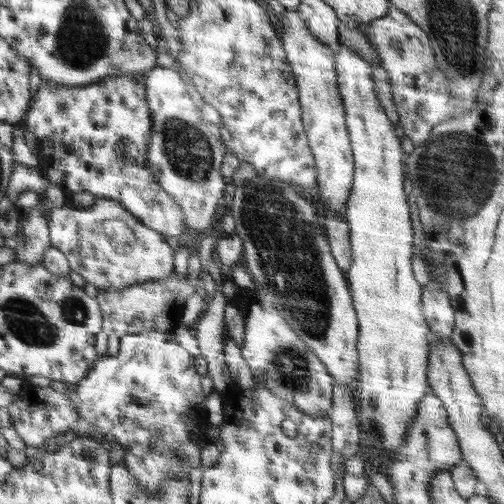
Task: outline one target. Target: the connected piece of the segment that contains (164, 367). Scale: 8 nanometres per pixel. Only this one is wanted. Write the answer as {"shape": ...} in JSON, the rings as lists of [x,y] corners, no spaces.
{"shape":[[[140,332],[128,334],[120,338],[120,351],[116,356],[106,355],[95,362],[75,389],[60,381],[52,381],[49,387],[60,394],[66,394],[70,403],[76,407],[79,419],[91,422],[102,440],[118,442],[124,449],[124,457],[128,472],[139,482],[144,492],[157,492],[163,482],[188,476],[187,464],[175,455],[175,444],[186,444],[192,441],[194,428],[207,426],[204,392],[201,376],[196,371],[195,359],[182,346],[168,338],[168,333]]]}

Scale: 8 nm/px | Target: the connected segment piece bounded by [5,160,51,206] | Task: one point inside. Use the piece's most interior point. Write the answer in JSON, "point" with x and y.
{"point":[22,178]}

